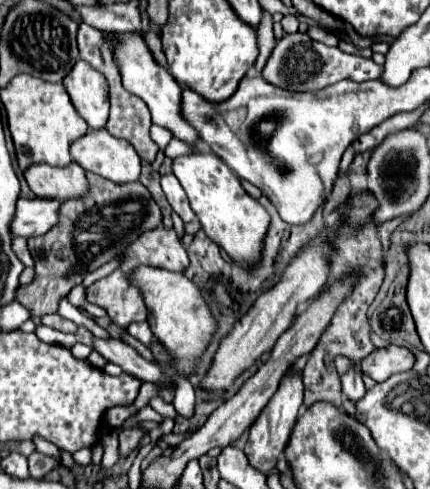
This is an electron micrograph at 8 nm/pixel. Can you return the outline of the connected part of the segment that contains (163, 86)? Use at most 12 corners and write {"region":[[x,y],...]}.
{"region":[[104,31],[124,87],[176,139],[196,143],[180,115],[180,83],[142,33]]}

